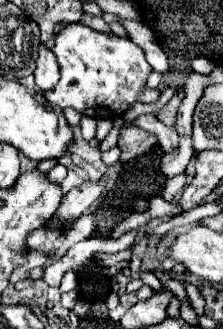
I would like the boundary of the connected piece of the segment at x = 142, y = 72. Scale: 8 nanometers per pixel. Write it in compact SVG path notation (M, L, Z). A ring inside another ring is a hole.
M68 24L56 38L56 44L52 48L56 54L58 66L60 66L60 82L44 92L46 102L52 108L74 108L76 112L92 118L116 118L122 116L138 98L138 94L146 88L146 78L152 72L152 66L146 62L146 54L140 46L136 46L128 38L120 38L114 34L102 34L96 32L84 24Z

